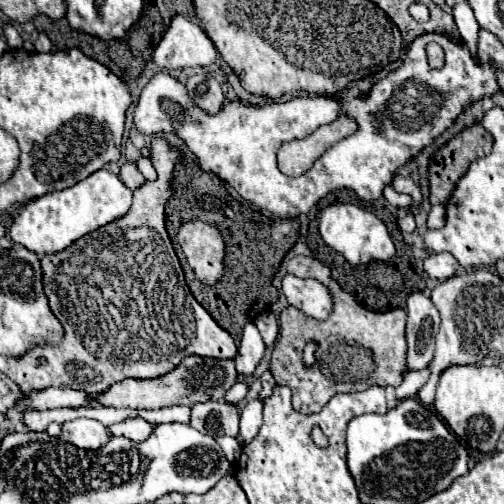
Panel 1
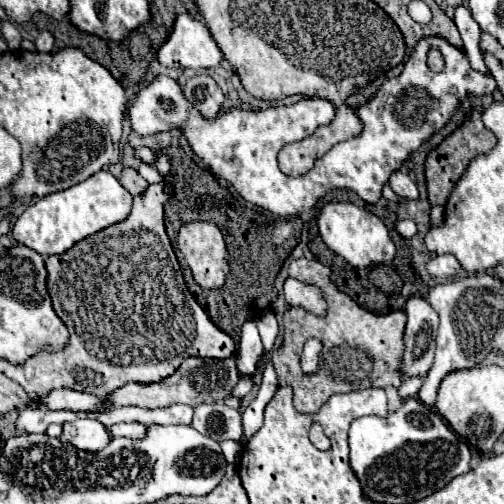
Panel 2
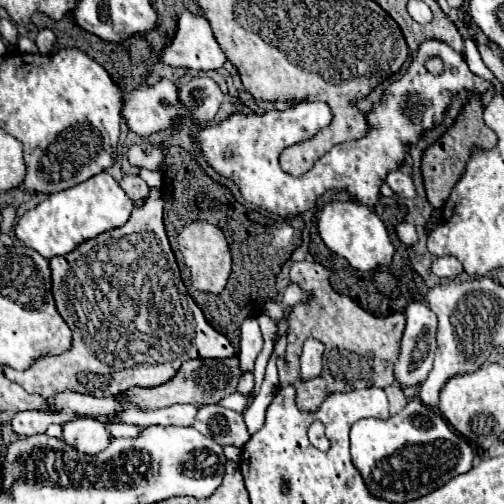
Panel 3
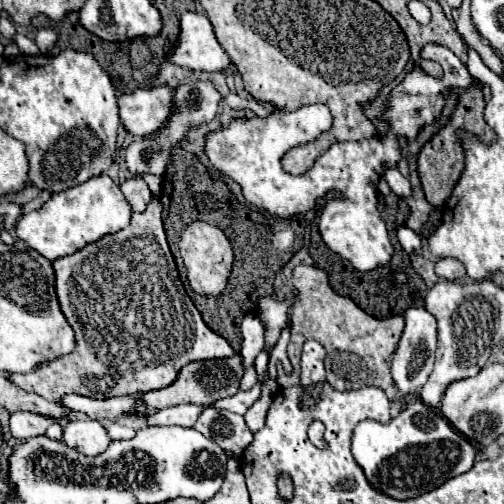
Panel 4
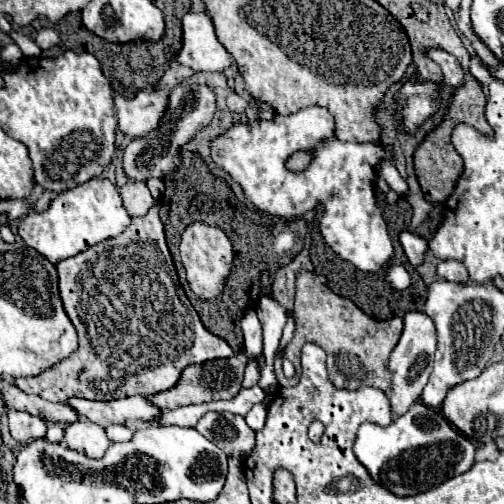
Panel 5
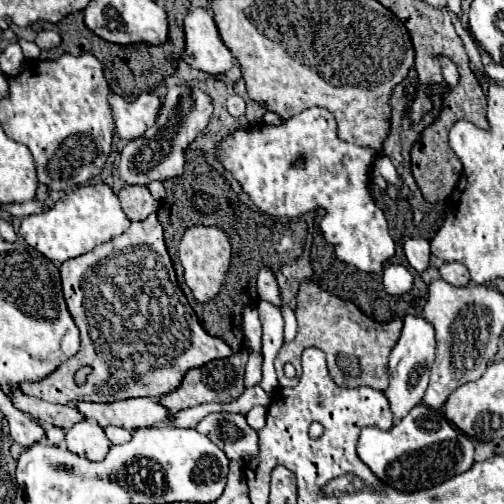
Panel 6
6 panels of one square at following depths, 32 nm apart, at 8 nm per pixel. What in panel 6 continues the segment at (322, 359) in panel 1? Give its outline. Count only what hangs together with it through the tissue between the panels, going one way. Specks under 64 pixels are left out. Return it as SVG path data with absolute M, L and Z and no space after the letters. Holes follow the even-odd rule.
M314 278L302 280L300 290L296 296L296 316L298 316L298 334L290 344L284 344L282 350L276 356L276 374L280 386L292 386L300 380L300 354L304 346L318 346L326 352L328 358L328 370L332 380L338 386L346 388L358 388L358 386L370 386L376 390L388 388L388 356L394 348L396 340L400 338L402 320L394 318L390 322L374 322L368 318L356 304L350 300L342 300L328 290L322 290L320 282ZM292 362L296 368L296 376L284 378L284 364Z

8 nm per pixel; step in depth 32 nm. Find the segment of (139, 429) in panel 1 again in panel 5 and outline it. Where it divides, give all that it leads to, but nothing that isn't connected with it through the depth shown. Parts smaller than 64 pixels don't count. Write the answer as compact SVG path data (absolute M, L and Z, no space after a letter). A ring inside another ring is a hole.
M120 424L108 426L106 432L108 432L108 438L110 438L112 442L126 442L126 440L130 440L130 438L134 436L134 432L132 432L128 426L120 426Z

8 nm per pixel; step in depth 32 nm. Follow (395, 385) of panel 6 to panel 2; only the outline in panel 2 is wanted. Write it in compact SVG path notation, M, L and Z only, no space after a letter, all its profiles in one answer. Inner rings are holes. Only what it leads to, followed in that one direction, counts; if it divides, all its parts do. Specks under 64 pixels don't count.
M412 296L406 304L406 352L402 360L402 376L426 374L434 360L434 336L438 328L438 312L424 296Z

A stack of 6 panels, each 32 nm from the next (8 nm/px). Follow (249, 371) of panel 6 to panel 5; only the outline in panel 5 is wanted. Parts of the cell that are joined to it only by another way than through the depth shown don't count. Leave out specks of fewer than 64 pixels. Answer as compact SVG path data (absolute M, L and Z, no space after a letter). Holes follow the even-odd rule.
M252 360L252 364L246 366L246 372L244 372L244 380L242 380L242 388L252 388L256 386L260 380L260 370L258 370L258 364L256 360Z

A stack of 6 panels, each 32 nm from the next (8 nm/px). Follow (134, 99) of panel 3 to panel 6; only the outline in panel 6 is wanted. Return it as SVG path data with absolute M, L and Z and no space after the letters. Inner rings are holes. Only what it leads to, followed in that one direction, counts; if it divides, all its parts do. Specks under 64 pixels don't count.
M142 92L132 102L126 102L122 96L112 94L110 104L116 122L116 134L124 140L134 140L144 136L144 132L156 124L158 112L164 102L154 92Z

